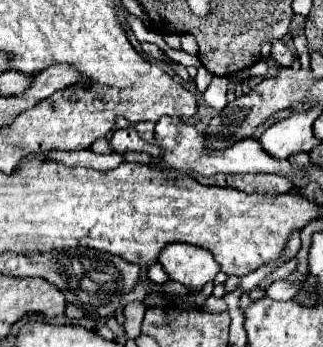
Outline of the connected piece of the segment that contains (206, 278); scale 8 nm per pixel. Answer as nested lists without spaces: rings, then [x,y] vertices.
[[[172,243],[166,247],[158,261],[172,281],[182,283],[190,291],[200,291],[220,271],[210,251],[184,243]]]

